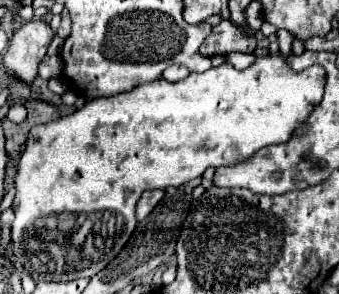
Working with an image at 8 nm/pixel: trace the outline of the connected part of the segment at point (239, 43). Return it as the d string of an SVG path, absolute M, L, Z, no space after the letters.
M221 20L219 26L213 28L211 36L201 44L203 56L223 56L229 52L253 52L257 40L251 36L243 36L237 26L229 20Z

